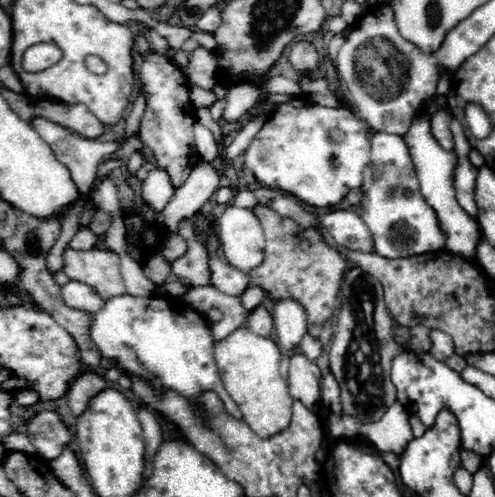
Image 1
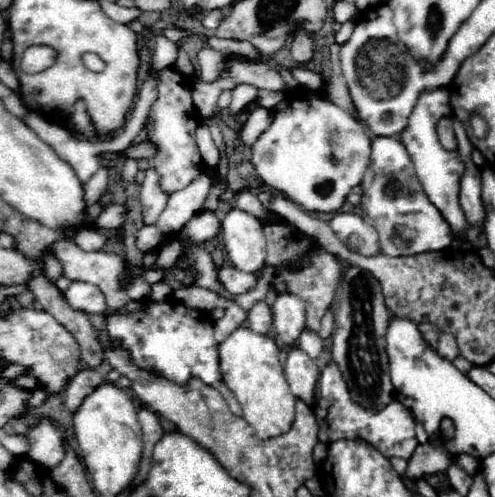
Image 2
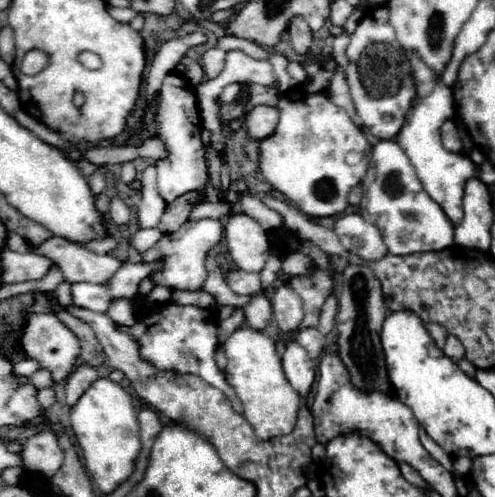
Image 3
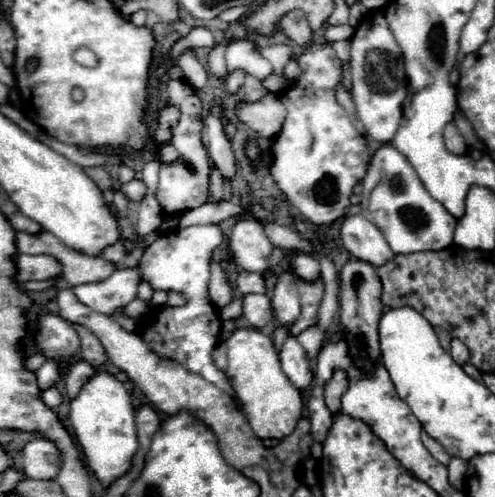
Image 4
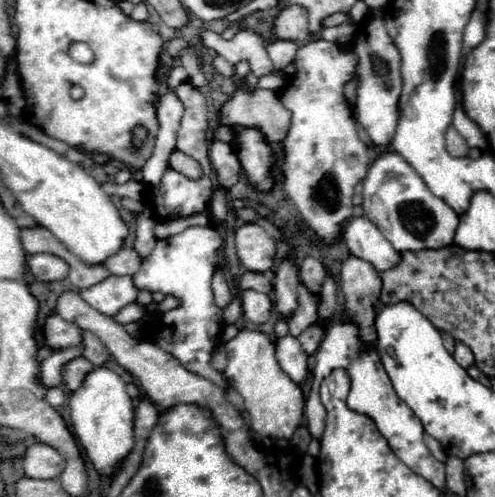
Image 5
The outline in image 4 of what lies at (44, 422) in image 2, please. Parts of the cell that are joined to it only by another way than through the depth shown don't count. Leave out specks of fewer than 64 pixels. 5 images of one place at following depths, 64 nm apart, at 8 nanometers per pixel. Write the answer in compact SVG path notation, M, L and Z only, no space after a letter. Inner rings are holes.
M36 436L22 450L22 468L28 478L52 480L62 466L62 454L56 444L44 436Z

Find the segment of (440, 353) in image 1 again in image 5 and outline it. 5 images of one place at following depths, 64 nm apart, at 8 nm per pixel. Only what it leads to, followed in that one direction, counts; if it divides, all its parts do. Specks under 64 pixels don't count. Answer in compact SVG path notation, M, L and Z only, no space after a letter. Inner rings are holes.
M456 342L456 348L454 348L454 360L462 366L462 368L468 368L474 364L474 354L468 346L464 346L462 342Z

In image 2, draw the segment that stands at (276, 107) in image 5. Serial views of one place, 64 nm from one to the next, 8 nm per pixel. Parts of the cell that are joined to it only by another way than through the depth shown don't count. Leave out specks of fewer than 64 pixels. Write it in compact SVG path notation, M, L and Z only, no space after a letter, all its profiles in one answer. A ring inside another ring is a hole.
M256 108L250 112L246 124L242 126L240 132L240 142L242 146L252 146L256 142L256 138L270 126L272 122L272 112L266 108Z

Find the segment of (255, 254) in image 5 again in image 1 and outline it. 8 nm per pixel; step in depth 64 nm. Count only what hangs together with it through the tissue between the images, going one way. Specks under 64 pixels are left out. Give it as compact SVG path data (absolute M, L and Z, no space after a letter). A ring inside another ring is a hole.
M228 204L216 220L216 234L228 264L250 272L264 260L264 230L248 208Z

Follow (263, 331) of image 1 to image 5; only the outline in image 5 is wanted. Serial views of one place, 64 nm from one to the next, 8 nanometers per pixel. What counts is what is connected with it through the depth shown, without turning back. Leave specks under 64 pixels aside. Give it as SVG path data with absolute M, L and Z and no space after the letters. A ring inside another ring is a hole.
M244 290L242 292L242 308L244 308L246 320L250 320L252 324L264 324L270 318L272 302L266 294L260 294L254 290Z

